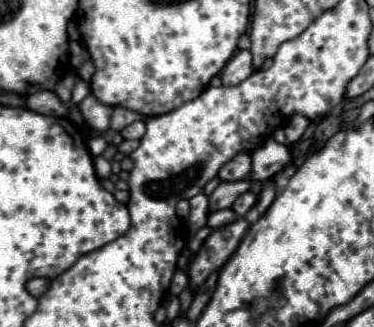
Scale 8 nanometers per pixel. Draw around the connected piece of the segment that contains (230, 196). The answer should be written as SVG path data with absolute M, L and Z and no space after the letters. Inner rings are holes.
M249 178L243 180L235 180L235 182L221 182L215 192L209 196L209 210L221 210L221 208L231 208L231 204L235 202L237 196L249 192L253 186L253 182L249 182Z

